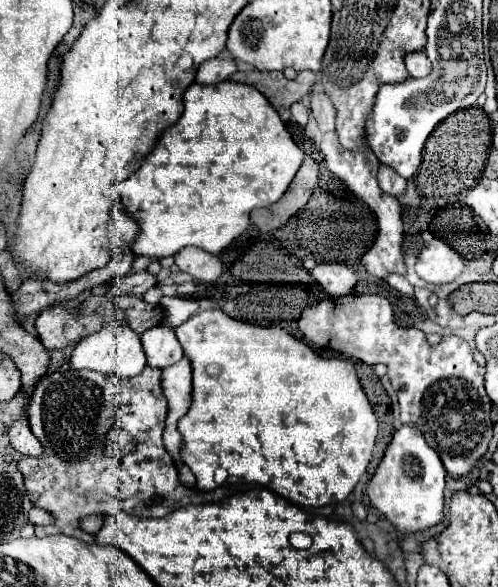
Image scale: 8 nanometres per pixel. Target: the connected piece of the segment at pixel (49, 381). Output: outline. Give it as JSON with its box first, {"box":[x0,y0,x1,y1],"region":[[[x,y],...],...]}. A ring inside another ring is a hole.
{"box":[18,367,212,523],"region":[[[144,367],[140,375],[130,379],[90,369],[54,371],[42,377],[28,403],[28,423],[44,445],[44,453],[40,457],[22,457],[18,463],[30,501],[50,511],[58,523],[80,523],[88,515],[114,515],[120,511],[136,517],[164,517],[180,507],[206,503],[212,493],[196,493],[178,481],[176,465],[162,443],[166,413],[160,369],[154,367]],[[114,419],[120,419],[136,439],[136,453],[124,459],[104,455],[104,435]],[[156,497],[162,501],[150,503]]]}

